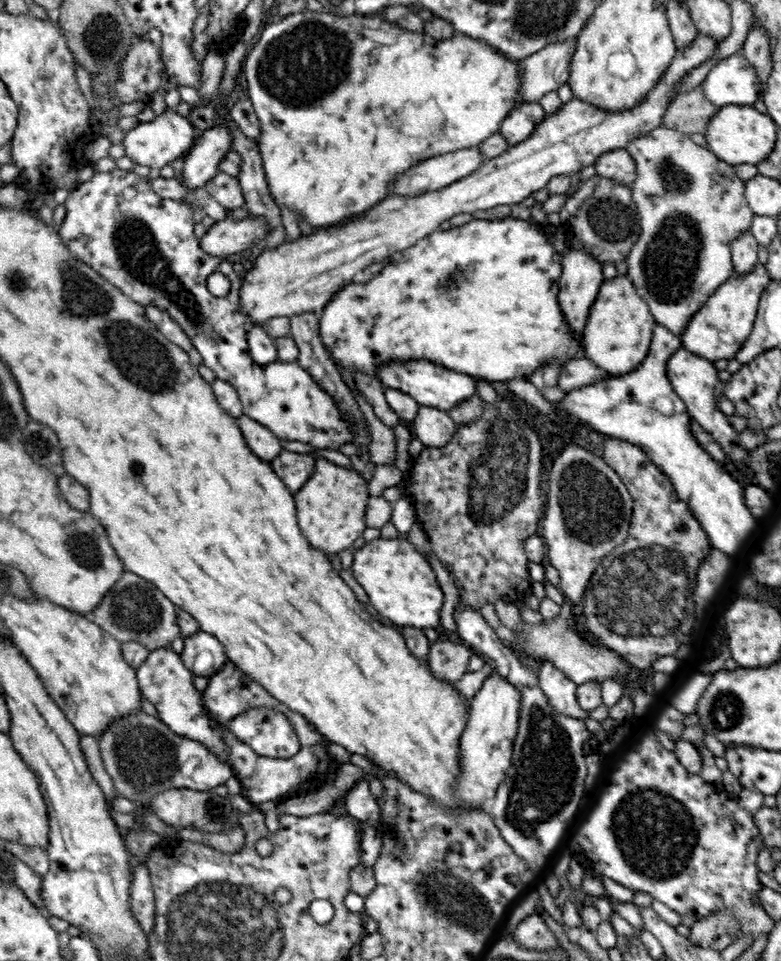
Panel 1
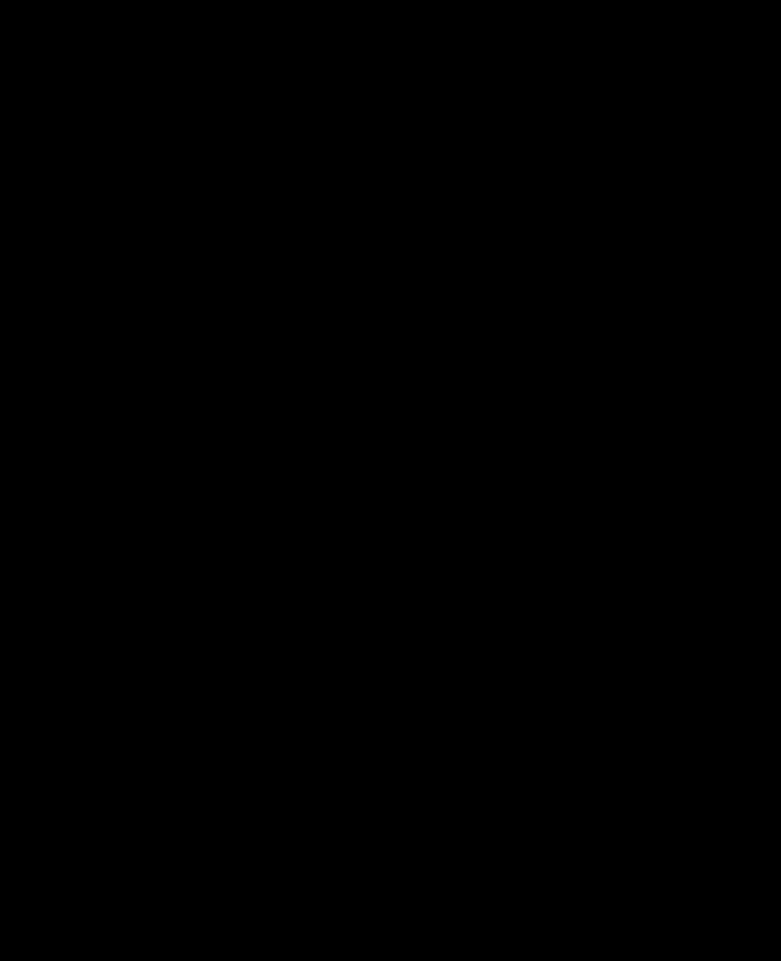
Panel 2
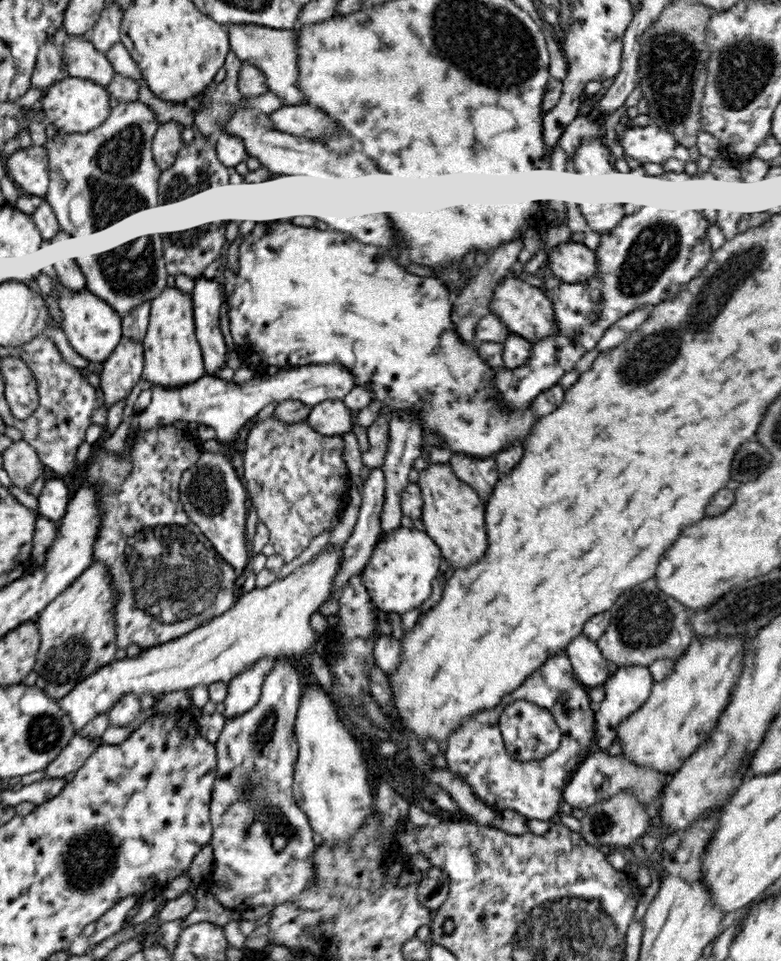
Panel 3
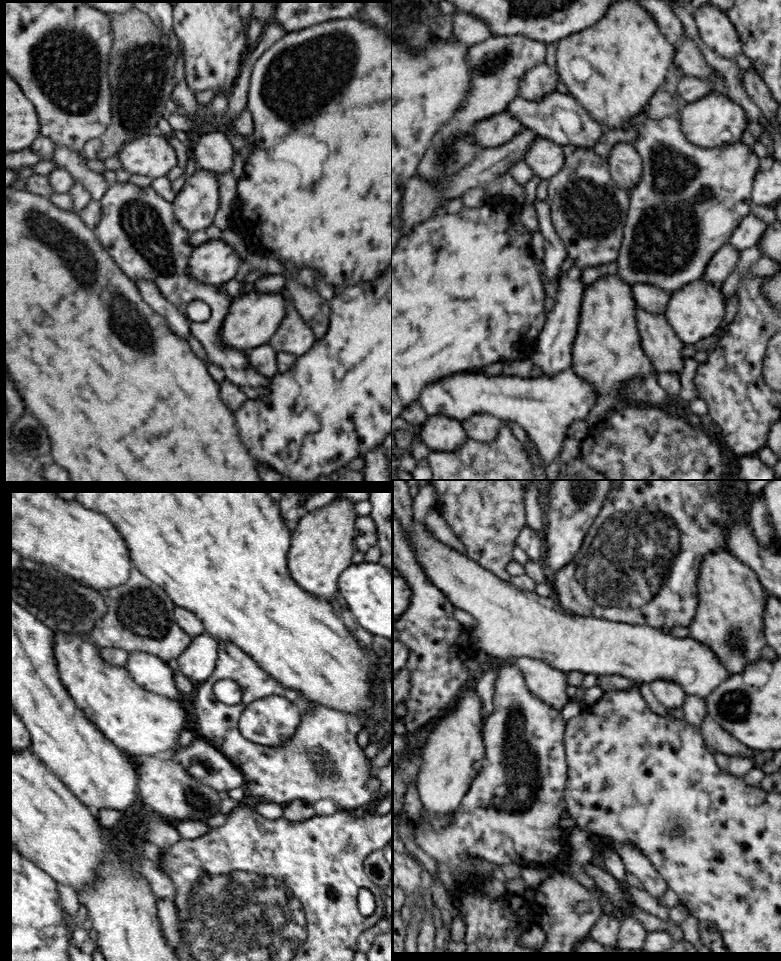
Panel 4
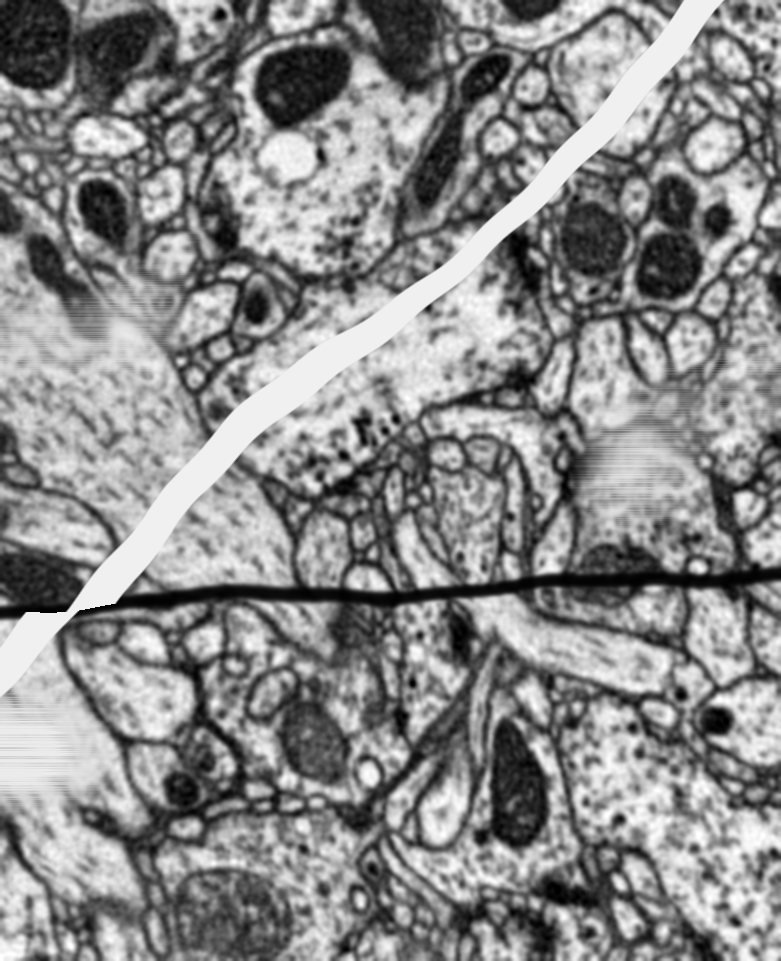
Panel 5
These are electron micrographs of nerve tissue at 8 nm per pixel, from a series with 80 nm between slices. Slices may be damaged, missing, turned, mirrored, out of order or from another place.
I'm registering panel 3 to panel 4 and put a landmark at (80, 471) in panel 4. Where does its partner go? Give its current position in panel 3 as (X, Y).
(706, 493)

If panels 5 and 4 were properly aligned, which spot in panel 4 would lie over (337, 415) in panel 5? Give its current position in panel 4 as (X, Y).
(344, 410)

